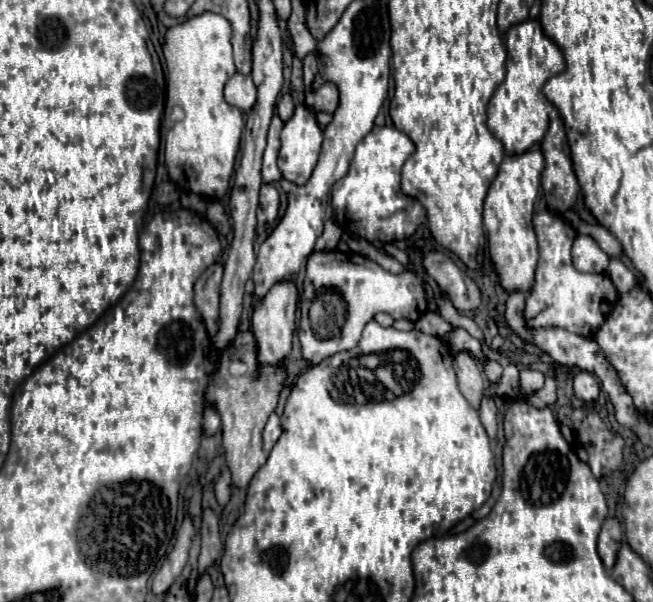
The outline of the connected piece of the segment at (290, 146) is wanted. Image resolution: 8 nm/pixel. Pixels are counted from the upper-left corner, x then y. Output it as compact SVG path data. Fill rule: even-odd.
M298 105L294 115L284 123L280 141L278 169L282 171L282 177L296 185L304 185L316 167L324 141L322 129L306 105Z

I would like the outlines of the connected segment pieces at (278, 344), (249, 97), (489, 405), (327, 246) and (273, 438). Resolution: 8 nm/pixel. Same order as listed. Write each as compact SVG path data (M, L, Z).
M294 279L276 283L266 297L260 301L260 305L254 309L252 315L252 331L258 343L258 361L262 365L276 365L282 363L290 351L292 351L292 335L296 329L296 309L298 309L300 289Z
M236 73L224 87L224 99L242 113L252 109L252 105L256 103L256 87L252 83L252 77Z
M482 397L480 407L480 421L490 439L496 439L496 403L492 397Z
M328 219L328 221L324 223L324 233L322 233L322 237L318 239L318 243L316 243L314 249L316 249L316 251L334 251L340 235L342 235L340 225L338 225L336 221Z
M272 413L270 419L268 419L268 423L266 423L266 427L264 427L264 433L262 433L262 437L264 437L264 453L270 453L270 449L272 449L274 443L278 441L280 433L282 433L280 419L278 419L276 413Z

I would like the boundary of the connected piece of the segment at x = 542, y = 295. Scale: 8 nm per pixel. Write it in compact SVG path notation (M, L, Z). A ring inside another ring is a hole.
M542 211L534 215L534 231L538 237L538 267L536 279L526 299L526 323L530 329L542 327L564 327L586 339L594 337L602 323L606 321L604 307L610 303L610 311L618 303L618 291L612 285L610 277L604 273L580 273L574 269L570 259L572 241L576 231L556 213Z

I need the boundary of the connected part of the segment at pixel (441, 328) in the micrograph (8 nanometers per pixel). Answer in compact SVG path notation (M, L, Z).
M426 311L416 323L416 329L422 331L422 333L428 333L428 335L434 335L434 337L444 337L448 331L454 331L456 327L450 325L440 313L436 311Z

